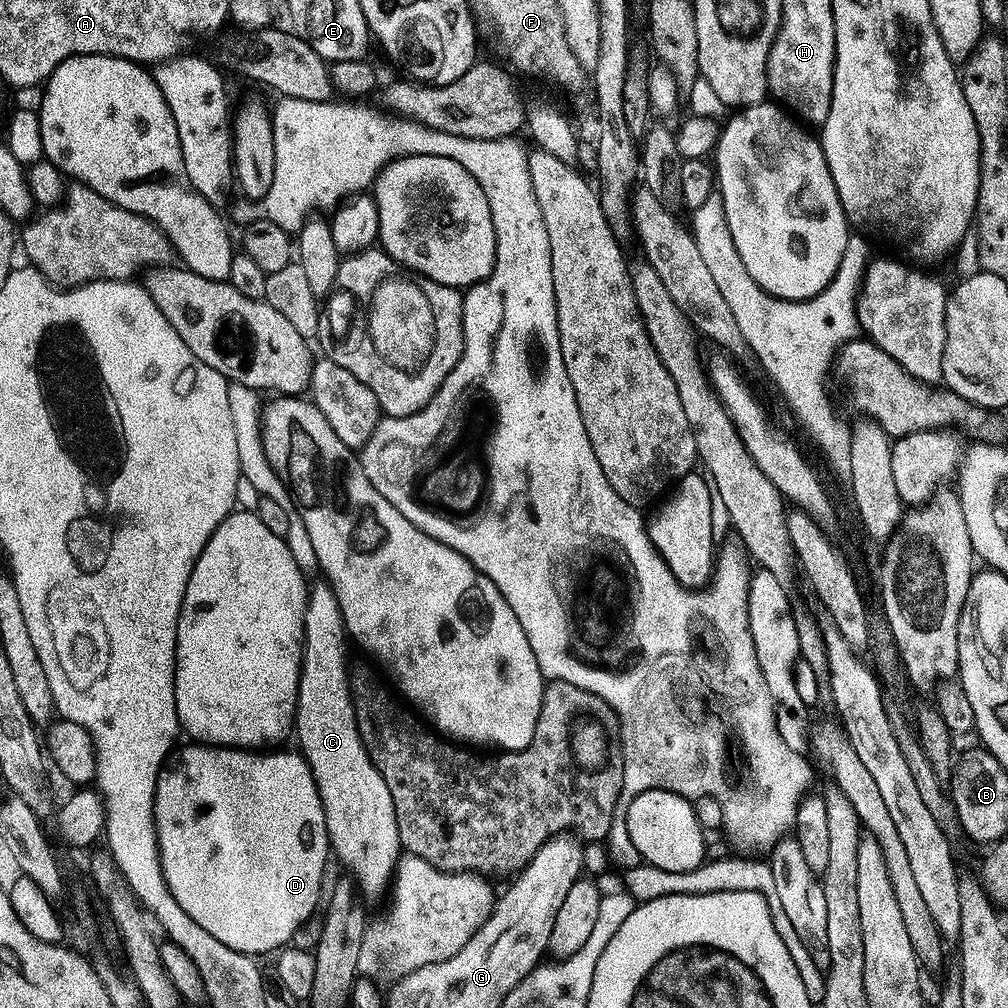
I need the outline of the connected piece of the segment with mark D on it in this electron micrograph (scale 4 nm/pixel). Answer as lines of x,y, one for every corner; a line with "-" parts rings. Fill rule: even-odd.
188,742
185,748
177,747
169,755
160,770
156,783
154,798
154,822
156,837
160,847
162,874
166,878
166,886
174,898
178,898
178,906
202,926
209,934
214,934
218,942
230,946
230,950
257,954
256,952
275,953
291,941
294,930
302,926
302,922
313,919
316,903
320,900
320,887
324,884
324,867
330,860
330,845
326,830
326,814
322,810
322,798
318,798
318,786
314,782
314,774
299,751
276,752
280,750
249,750
247,748
230,748
227,746
209,746
199,742

